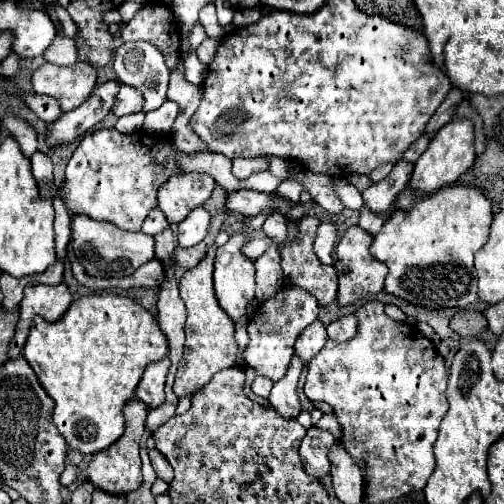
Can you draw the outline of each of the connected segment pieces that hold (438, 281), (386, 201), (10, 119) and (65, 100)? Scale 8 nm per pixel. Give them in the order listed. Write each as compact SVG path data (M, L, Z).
M446 186L416 202L410 210L396 210L374 236L370 254L388 266L384 290L424 308L464 308L476 300L474 252L488 242L492 204L480 188Z
M406 160L396 162L394 170L390 172L388 178L384 178L382 182L372 184L368 190L364 190L366 208L370 208L376 214L386 214L388 208L394 204L398 192L408 186L412 168L414 168L414 164L410 164Z
M6 116L2 124L4 124L12 134L16 134L16 140L18 140L18 144L20 144L20 150L24 152L24 156L30 158L30 156L36 152L36 146L38 146L38 142L36 142L36 132L34 132L24 120L14 118L14 116Z
M46 62L34 72L32 86L36 94L56 98L60 108L68 112L88 100L96 86L96 70L86 62L76 62L74 66L58 66Z

